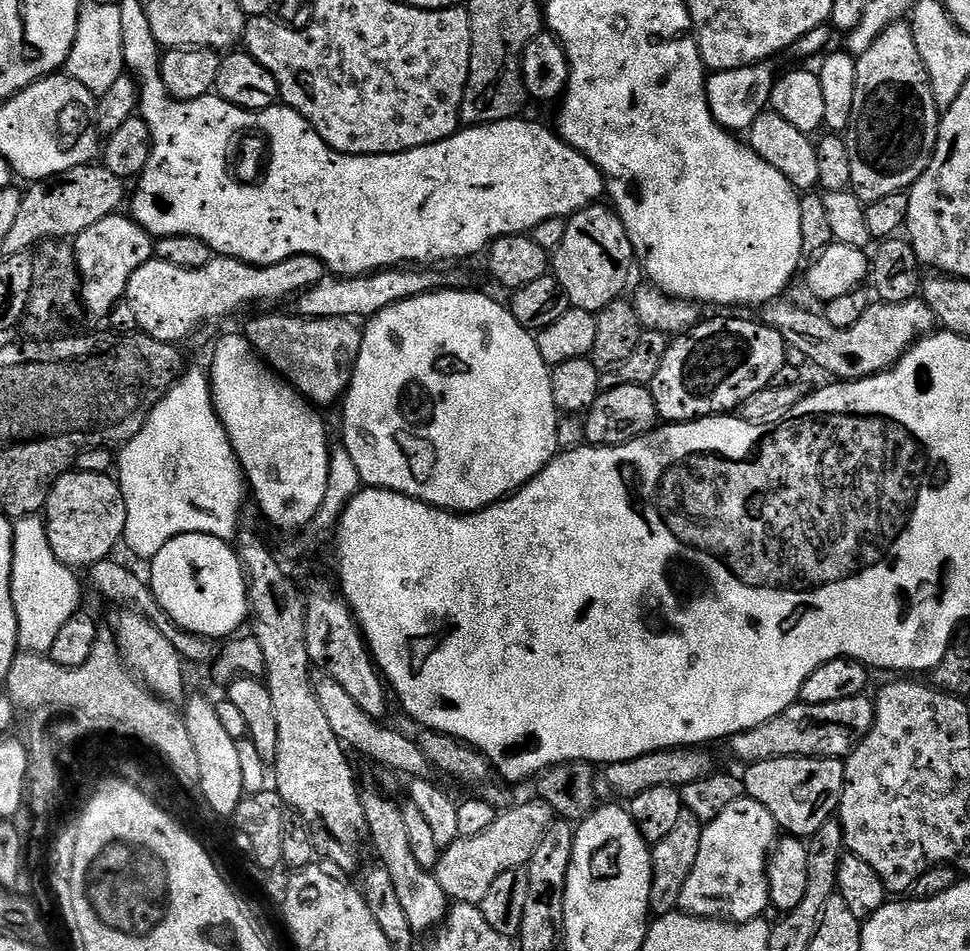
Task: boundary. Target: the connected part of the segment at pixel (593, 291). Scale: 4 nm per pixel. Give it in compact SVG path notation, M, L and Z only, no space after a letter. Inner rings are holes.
M604 202L590 204L582 210L578 210L573 216L567 217L567 222L566 234L550 256L551 275L555 276L562 286L562 290L566 290L571 307L599 314L603 308L610 306L610 302L619 300L625 295L624 287L627 286L628 279L632 276L632 264L634 268L632 243L626 234L626 226L620 220L619 214Z

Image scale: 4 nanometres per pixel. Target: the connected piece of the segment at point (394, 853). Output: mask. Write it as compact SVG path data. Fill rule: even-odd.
M367 787L361 789L360 801L363 804L363 816L367 820L367 833L370 840L372 836L381 867L387 870L393 881L394 890L397 891L412 931L423 934L430 929L437 929L448 914L450 901L442 886L438 885L436 876L429 869L418 865L409 845L401 805L386 798L378 789Z

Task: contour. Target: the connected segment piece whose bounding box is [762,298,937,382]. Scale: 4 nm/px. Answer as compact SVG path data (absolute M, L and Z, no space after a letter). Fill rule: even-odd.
M922 298L907 300L906 302L873 302L849 328L835 328L826 322L826 318L819 311L811 312L808 308L795 308L787 304L787 299L774 300L770 304L763 305L763 323L770 325L778 334L782 334L785 344L790 347L798 347L805 354L809 365L817 364L824 372L829 372L829 377L837 381L861 380L867 376L877 376L879 372L885 372L887 368L897 364L903 358L905 352L916 343L917 340L929 335L937 327L936 315L930 310L930 306Z

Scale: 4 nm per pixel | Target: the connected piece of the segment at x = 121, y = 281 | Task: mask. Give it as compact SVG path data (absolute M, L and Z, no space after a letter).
M117 214L102 218L102 222L94 222L90 230L82 230L82 234L74 237L74 251L76 254L76 271L80 274L82 285L82 304L88 307L92 316L107 317L117 304L125 299L130 278L134 278L134 270L142 266L154 256L154 237L143 226L128 214Z

